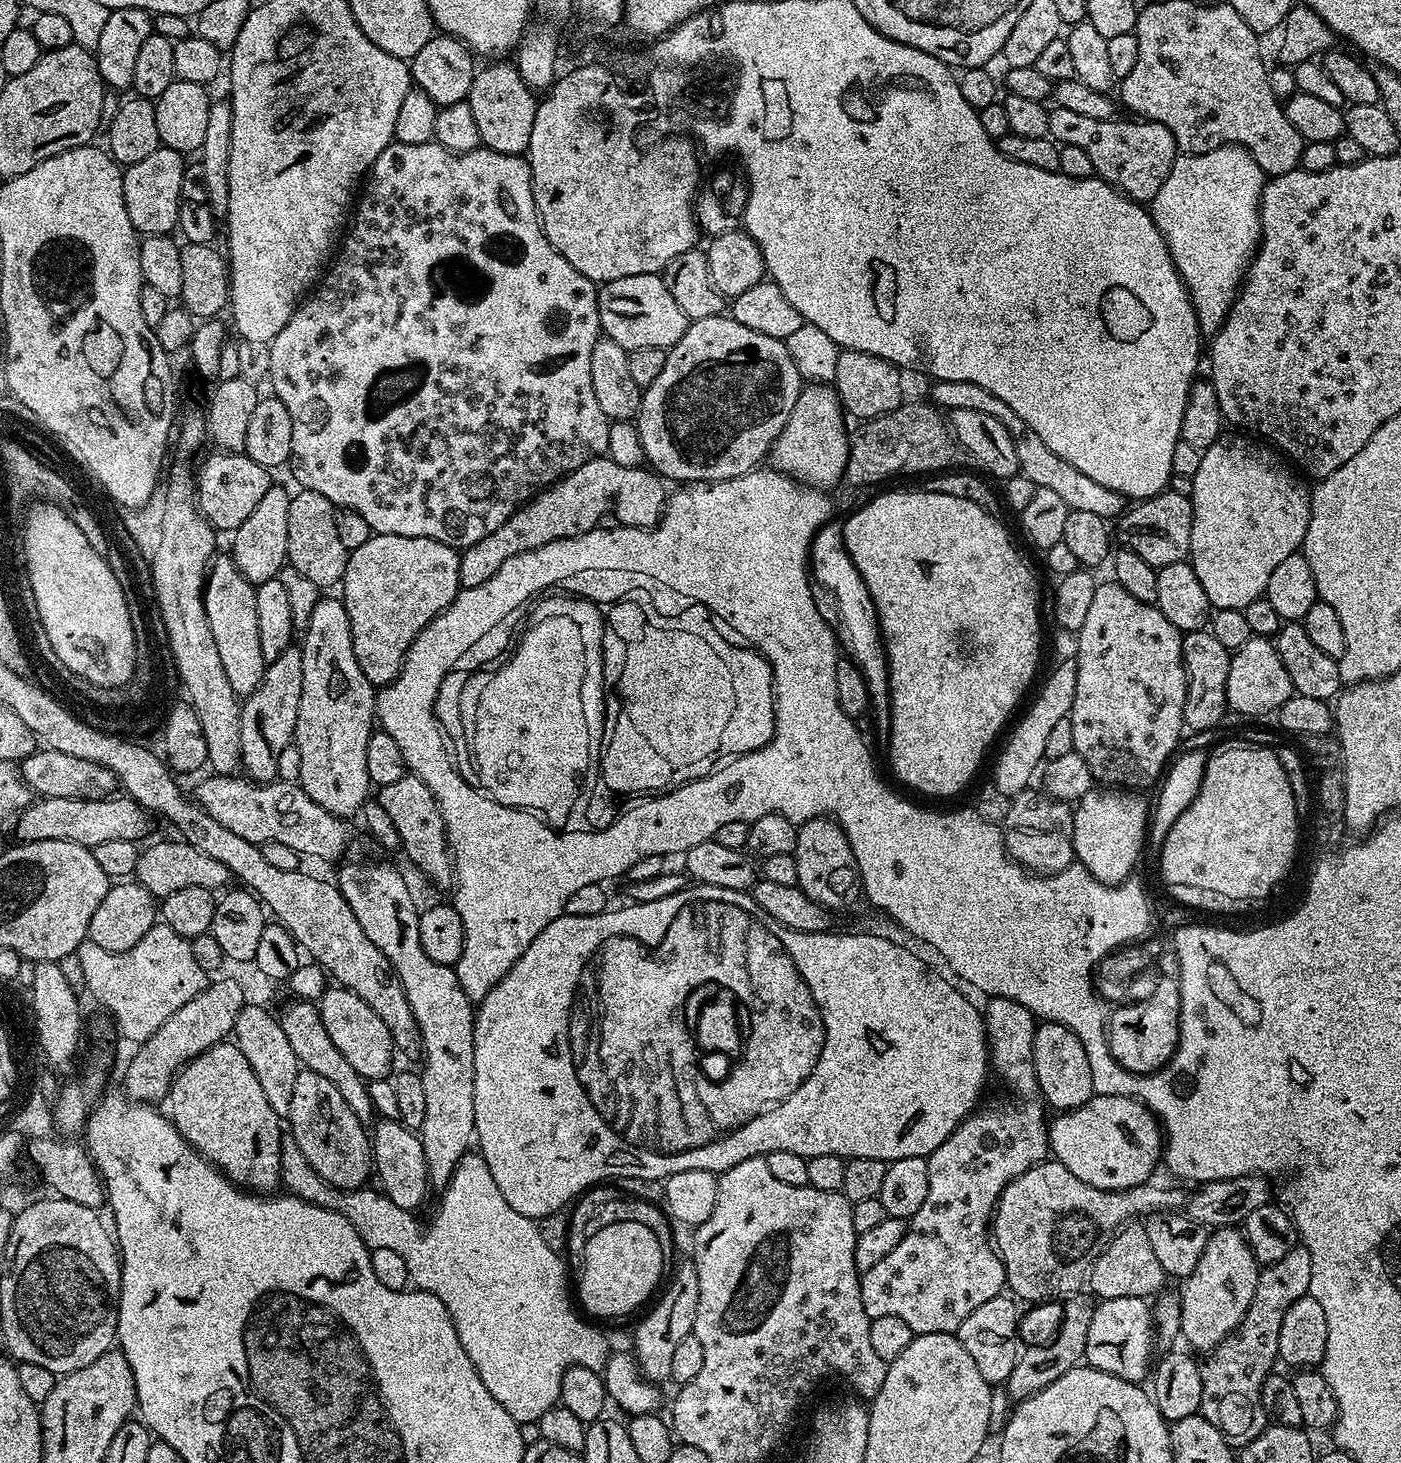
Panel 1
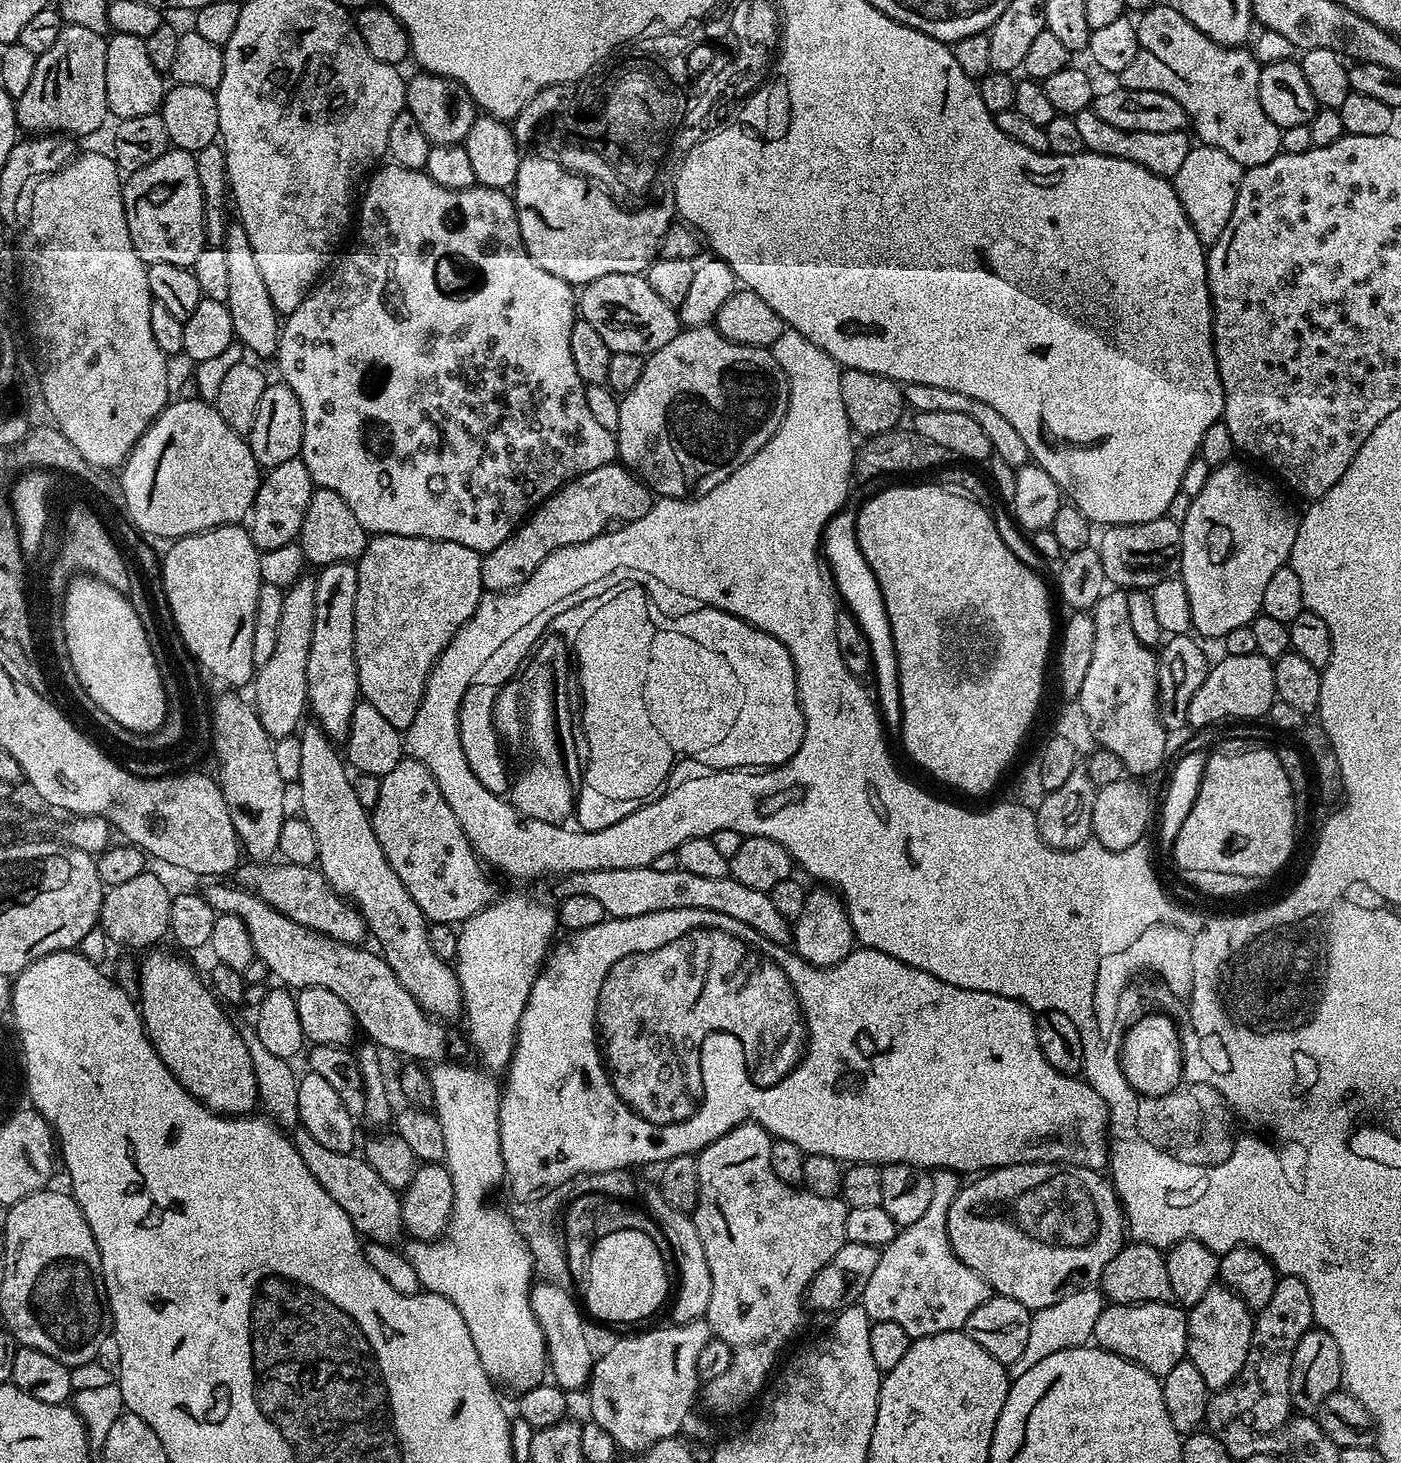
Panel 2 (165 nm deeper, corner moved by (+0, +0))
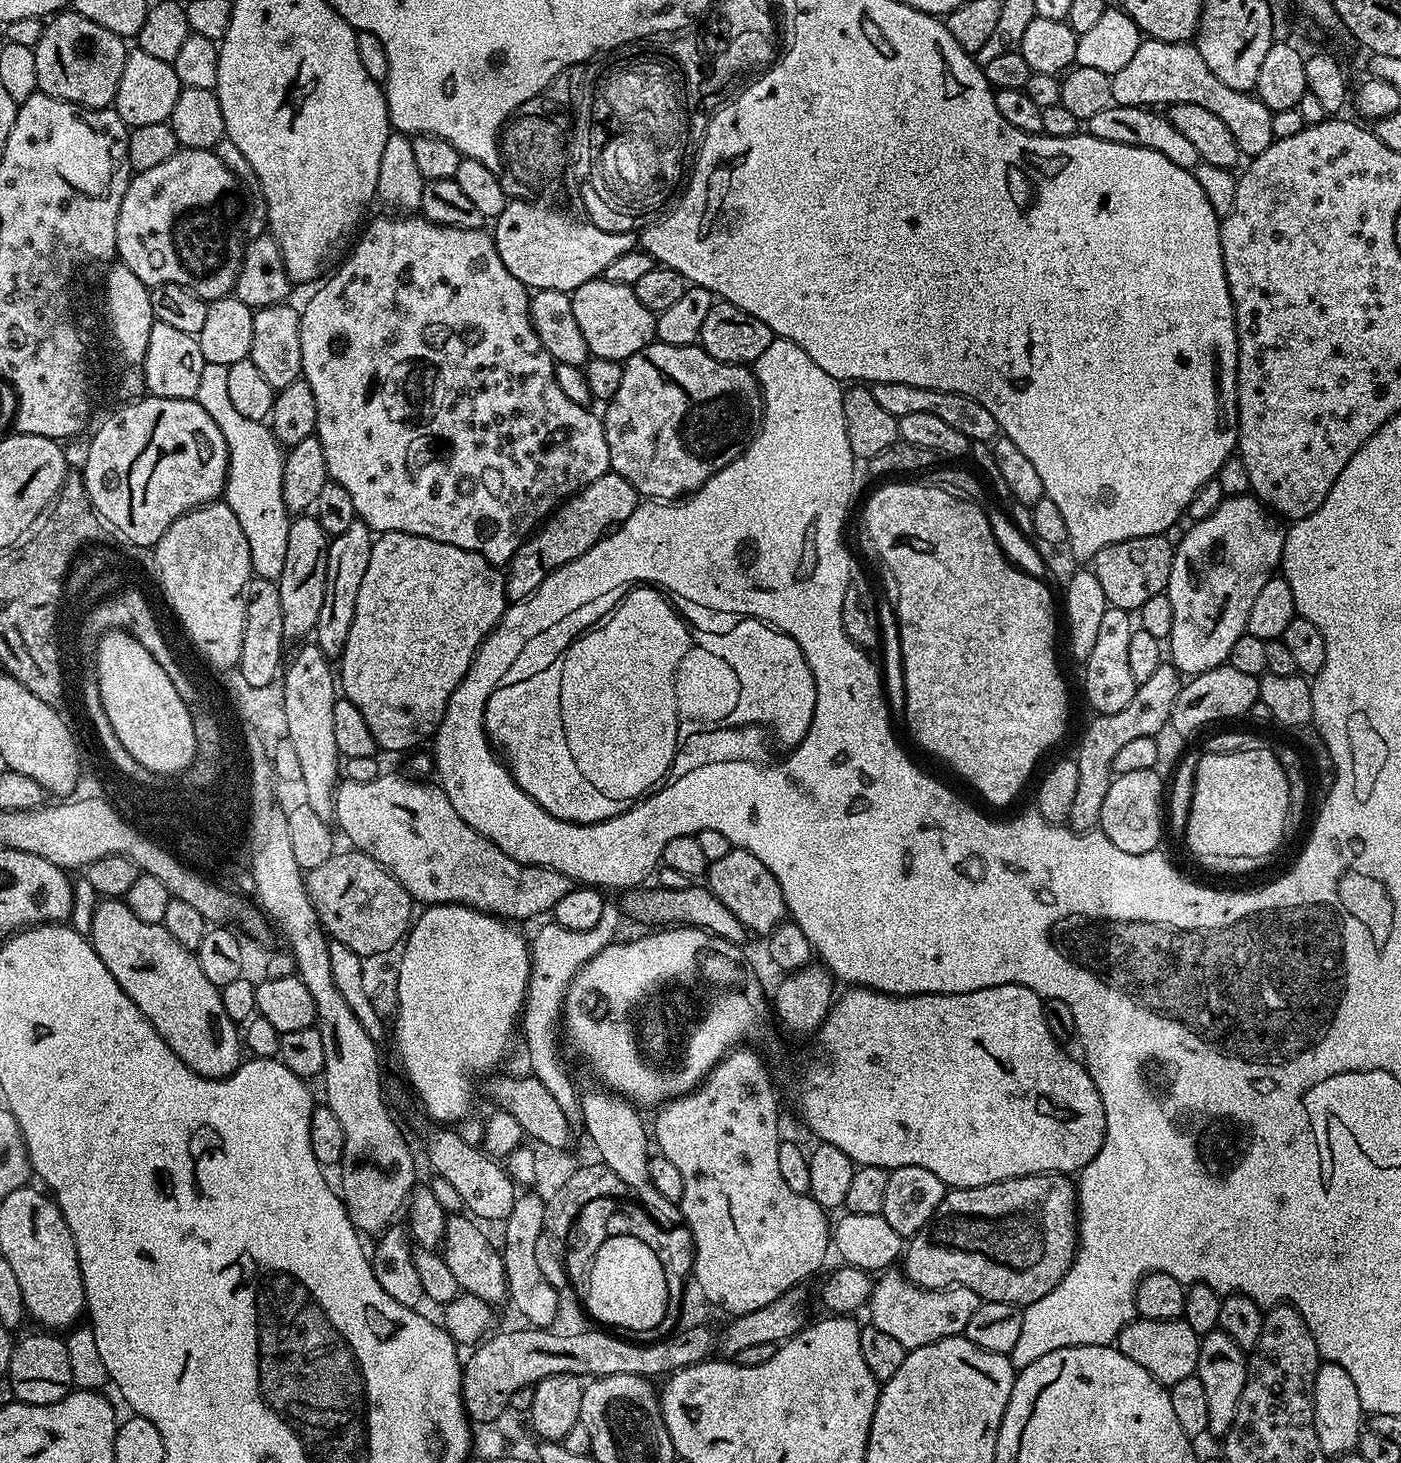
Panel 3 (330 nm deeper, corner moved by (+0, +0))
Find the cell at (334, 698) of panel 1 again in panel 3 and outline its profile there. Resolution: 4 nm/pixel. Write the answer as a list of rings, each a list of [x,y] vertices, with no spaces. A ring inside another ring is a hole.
[[[354,523],[350,530],[331,537],[328,545],[326,562],[326,594],[322,594],[322,610],[318,610],[318,622],[314,633],[314,643],[320,647],[322,654],[329,658],[338,658],[346,646],[346,634],[354,622],[354,606],[358,602],[358,589],[362,587],[362,577],[366,566],[370,566],[370,550],[374,533],[362,523]]]

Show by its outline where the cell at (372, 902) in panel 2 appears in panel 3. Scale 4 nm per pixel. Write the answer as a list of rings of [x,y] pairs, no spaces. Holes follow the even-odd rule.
[[[304,642],[299,645],[300,648],[296,653],[291,653],[290,659],[283,665],[282,668],[282,687],[283,687],[283,704],[284,712],[286,716],[286,730],[287,736],[290,738],[290,742],[294,742],[294,747],[296,747],[296,752],[298,753],[298,759],[302,762],[302,778],[300,779],[300,784],[302,789],[304,788],[303,799],[310,806],[310,810],[315,810],[318,813],[318,818],[322,818],[326,821],[331,821],[334,816],[334,793],[336,790],[336,785],[338,783],[338,777],[342,772],[342,757],[340,751],[338,750],[338,745],[334,743],[334,706],[336,705],[338,699],[338,680],[334,675],[334,668],[330,665],[329,657],[322,654],[322,650],[314,642]]]

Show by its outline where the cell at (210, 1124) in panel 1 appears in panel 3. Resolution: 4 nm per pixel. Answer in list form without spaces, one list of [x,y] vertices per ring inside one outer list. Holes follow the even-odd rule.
[[[104,898],[94,910],[93,926],[87,936],[98,958],[102,958],[102,966],[114,974],[114,982],[122,986],[130,1002],[134,1002],[150,1026],[158,1030],[162,1042],[166,1042],[166,1046],[170,1046],[170,1050],[174,1050],[174,1054],[178,1054],[178,1058],[182,1058],[190,1070],[207,1080],[222,1080],[240,1067],[242,1036],[239,1031],[236,1033],[237,1021],[232,1020],[230,1014],[226,1014],[226,1006],[222,1006],[220,989],[210,982],[210,978],[206,978],[206,974],[202,974],[202,966],[195,951],[182,946],[182,942],[178,942],[178,938],[174,938],[174,934],[170,934],[163,923],[142,922],[142,918],[138,918],[123,899]]]

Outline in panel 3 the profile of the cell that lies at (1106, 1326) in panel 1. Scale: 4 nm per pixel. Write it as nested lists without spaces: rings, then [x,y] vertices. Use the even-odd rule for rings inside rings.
[[[1137,1318],[1121,1330],[1118,1347],[1126,1358],[1138,1362],[1142,1370],[1146,1370],[1158,1383],[1171,1386],[1182,1382],[1182,1378],[1190,1378],[1196,1374],[1198,1366],[1198,1350],[1201,1337],[1183,1318],[1178,1320],[1145,1320]]]

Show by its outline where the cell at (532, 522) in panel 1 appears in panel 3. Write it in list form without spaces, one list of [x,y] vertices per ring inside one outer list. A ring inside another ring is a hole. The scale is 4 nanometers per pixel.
[[[611,470],[604,472],[602,478],[590,482],[579,492],[572,493],[533,531],[532,535],[518,546],[518,550],[506,565],[504,572],[504,592],[509,601],[524,600],[534,594],[537,586],[544,581],[555,568],[566,562],[574,562],[590,546],[604,539],[609,530],[624,523],[630,514],[634,514],[638,503],[638,493],[626,478]]]

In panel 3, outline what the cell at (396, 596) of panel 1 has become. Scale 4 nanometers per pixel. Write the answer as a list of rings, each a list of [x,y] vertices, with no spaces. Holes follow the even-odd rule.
[[[382,532],[373,539],[370,566],[366,566],[366,574],[362,577],[362,587],[358,589],[358,602],[354,606],[354,622],[350,626],[350,634],[346,634],[344,652],[338,657],[338,688],[343,699],[354,702],[362,718],[366,718],[366,726],[370,726],[370,734],[374,734],[377,749],[384,751],[385,748],[388,752],[404,752],[407,748],[419,749],[421,747],[419,744],[423,740],[424,743],[431,741],[446,714],[448,700],[462,682],[466,670],[470,670],[472,660],[484,641],[484,637],[491,634],[509,603],[508,596],[504,592],[504,572],[482,554],[405,532]]]

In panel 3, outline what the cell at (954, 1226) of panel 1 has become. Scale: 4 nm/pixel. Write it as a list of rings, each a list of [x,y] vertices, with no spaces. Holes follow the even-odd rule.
[[[885,1270],[875,1277],[872,1292],[868,1295],[866,1313],[871,1327],[891,1334],[906,1350],[921,1348],[942,1338],[958,1336],[966,1330],[966,1322],[982,1303],[978,1294],[969,1288],[953,1286],[943,1290],[920,1288],[913,1284],[903,1271]]]

